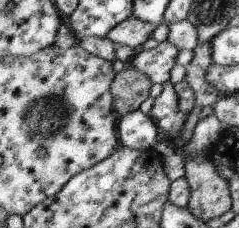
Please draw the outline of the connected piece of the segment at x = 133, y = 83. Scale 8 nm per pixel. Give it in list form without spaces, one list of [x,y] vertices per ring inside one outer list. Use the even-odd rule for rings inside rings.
[[[128,63],[114,75],[110,85],[113,112],[118,117],[134,112],[148,96],[150,79]]]

